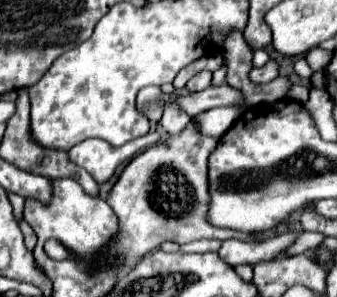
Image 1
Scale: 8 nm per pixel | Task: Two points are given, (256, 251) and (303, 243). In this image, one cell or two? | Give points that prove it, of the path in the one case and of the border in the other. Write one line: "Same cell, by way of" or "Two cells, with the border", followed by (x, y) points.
Two cells, with the border (273, 261), (278, 254), (281, 254), (296, 241), (299, 233)

